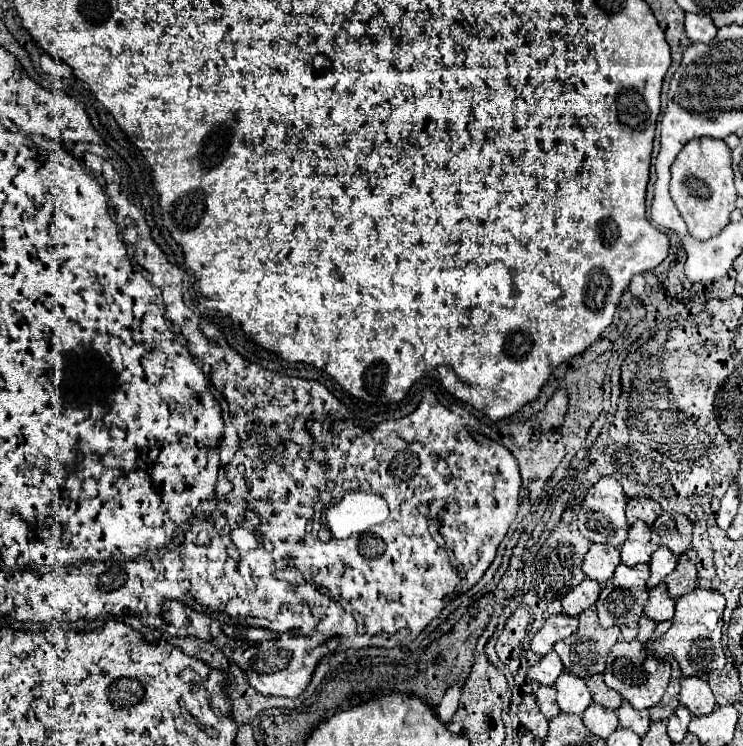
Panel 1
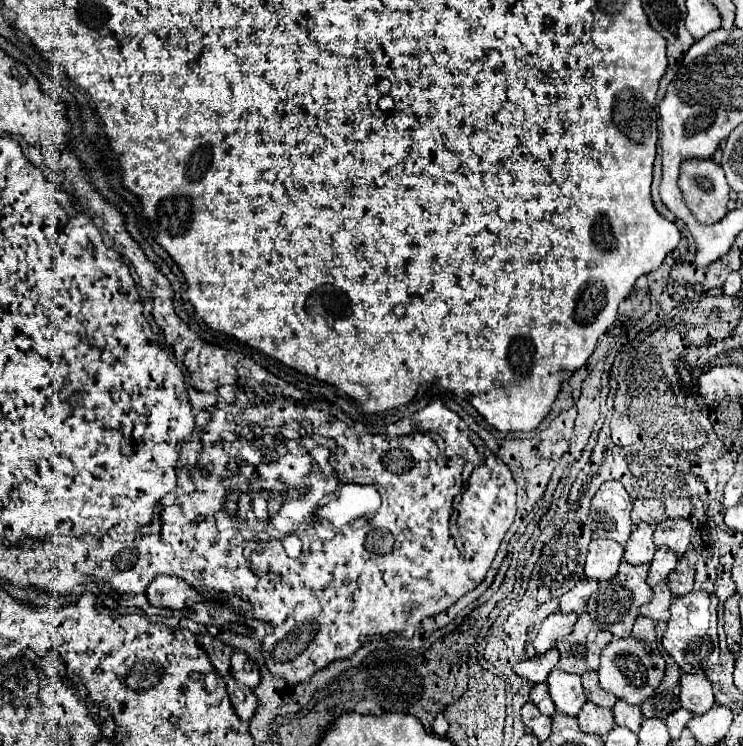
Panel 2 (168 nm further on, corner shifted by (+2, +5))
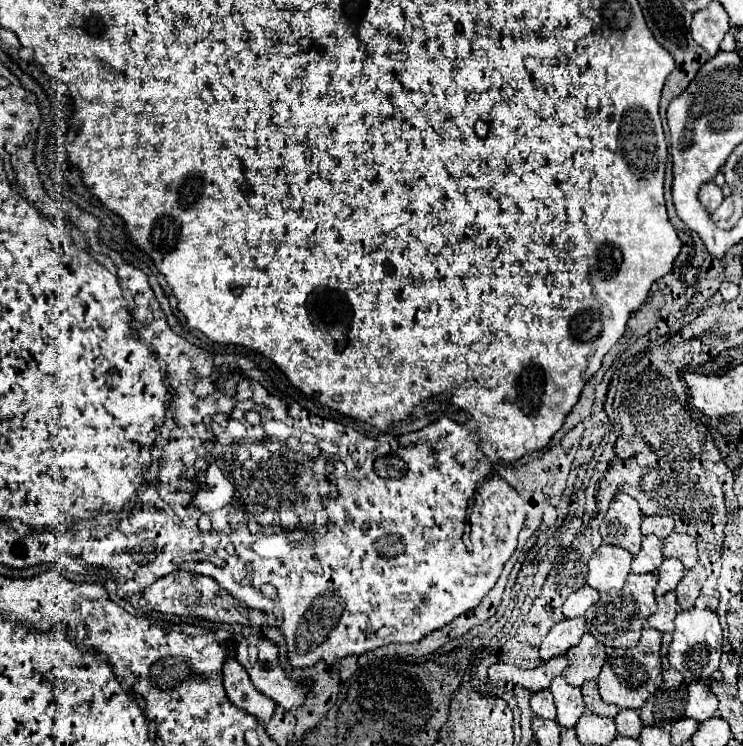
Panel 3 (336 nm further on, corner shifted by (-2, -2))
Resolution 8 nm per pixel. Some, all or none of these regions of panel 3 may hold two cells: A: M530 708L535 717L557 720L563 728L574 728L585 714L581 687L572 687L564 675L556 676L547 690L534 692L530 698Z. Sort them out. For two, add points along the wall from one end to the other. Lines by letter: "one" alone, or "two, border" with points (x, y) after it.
A: two, border (549, 689), (556, 709), (556, 718)

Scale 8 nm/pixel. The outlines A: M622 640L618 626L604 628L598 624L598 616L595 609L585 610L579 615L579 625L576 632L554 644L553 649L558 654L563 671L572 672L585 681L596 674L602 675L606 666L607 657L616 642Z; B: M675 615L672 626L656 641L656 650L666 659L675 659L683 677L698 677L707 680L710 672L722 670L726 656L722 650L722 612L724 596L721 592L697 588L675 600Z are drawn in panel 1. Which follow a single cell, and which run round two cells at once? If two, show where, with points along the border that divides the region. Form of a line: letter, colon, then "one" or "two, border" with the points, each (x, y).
A: one
B: one

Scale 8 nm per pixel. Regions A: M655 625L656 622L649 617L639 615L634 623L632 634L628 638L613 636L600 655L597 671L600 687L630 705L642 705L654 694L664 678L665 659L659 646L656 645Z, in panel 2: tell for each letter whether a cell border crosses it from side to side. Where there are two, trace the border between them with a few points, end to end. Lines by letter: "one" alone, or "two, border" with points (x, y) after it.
A: one

